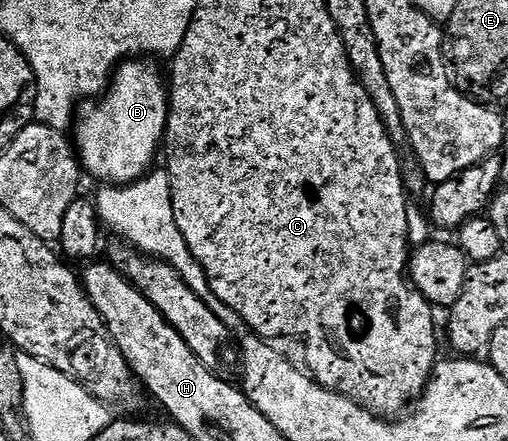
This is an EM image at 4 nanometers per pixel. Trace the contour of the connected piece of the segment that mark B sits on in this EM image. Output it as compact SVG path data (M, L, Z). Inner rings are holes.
M132 57L115 68L110 84L102 95L94 101L87 101L78 108L73 124L73 146L82 170L87 171L103 185L122 185L136 183L152 170L151 162L155 159L155 150L160 150L167 129L167 109L169 91L165 79L159 76L154 62L143 57Z

